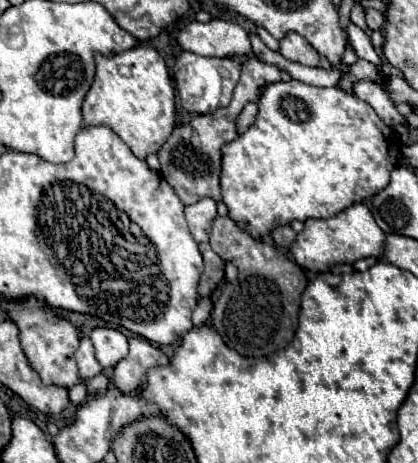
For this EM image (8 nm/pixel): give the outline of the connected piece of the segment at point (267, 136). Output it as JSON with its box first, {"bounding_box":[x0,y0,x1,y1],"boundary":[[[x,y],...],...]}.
{"bounding_box":[220,80,398,240],"boundary":[[[288,80],[288,82],[276,82],[276,84],[268,84],[260,96],[258,102],[258,116],[254,120],[254,124],[240,134],[236,140],[232,140],[230,144],[226,144],[222,148],[222,176],[220,176],[220,186],[222,186],[222,196],[224,196],[224,204],[228,206],[228,216],[244,230],[248,232],[254,240],[264,240],[270,236],[270,232],[276,226],[286,226],[292,220],[308,220],[308,218],[330,218],[338,212],[342,212],[344,208],[348,208],[354,202],[362,202],[366,198],[376,196],[382,188],[386,188],[386,184],[390,182],[390,172],[396,166],[394,162],[398,160],[398,146],[394,144],[394,136],[392,136],[392,128],[386,126],[378,114],[374,112],[374,108],[362,100],[358,100],[356,96],[350,96],[346,92],[342,92],[340,88],[318,88],[318,86],[310,86],[298,80]]]}

